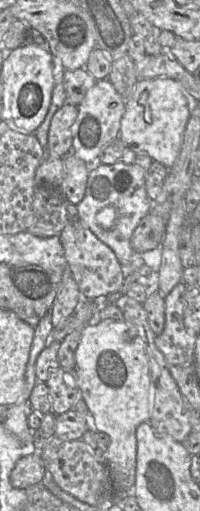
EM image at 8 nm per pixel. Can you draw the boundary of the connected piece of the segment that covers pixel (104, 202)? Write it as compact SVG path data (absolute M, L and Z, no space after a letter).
M117 161L111 165L100 164L88 173L85 195L77 204L77 218L115 254L121 267L144 265L140 253L131 246L131 236L141 219L147 215L153 202L147 196L145 174L136 164Z

